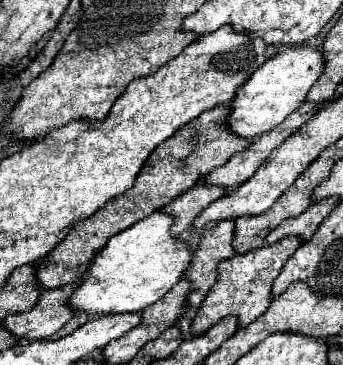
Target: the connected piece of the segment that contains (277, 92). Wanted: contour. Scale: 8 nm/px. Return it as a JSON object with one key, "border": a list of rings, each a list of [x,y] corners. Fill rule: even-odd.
{"border":[[[297,46],[297,48],[283,48],[283,52],[277,52],[273,58],[269,58],[263,66],[255,70],[255,74],[239,88],[235,100],[231,102],[231,116],[229,116],[229,128],[231,132],[243,136],[243,138],[255,138],[261,136],[273,128],[277,128],[291,112],[295,112],[303,102],[307,100],[309,88],[319,80],[323,72],[323,54],[317,48],[311,46]]]}

